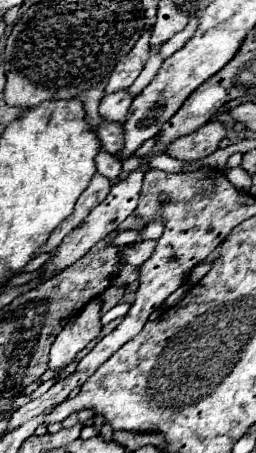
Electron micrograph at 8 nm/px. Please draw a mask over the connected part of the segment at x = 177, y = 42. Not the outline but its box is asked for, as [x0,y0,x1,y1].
[160,16,199,58]

